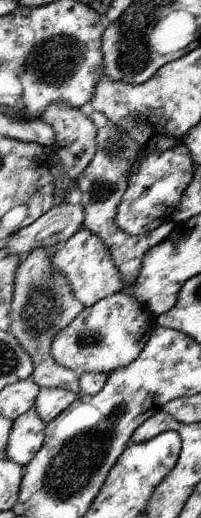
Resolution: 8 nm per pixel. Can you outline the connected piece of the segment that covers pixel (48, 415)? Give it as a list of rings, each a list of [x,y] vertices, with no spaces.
[[[41,388],[34,409],[37,410],[38,417],[49,424],[79,397],[62,388]]]

